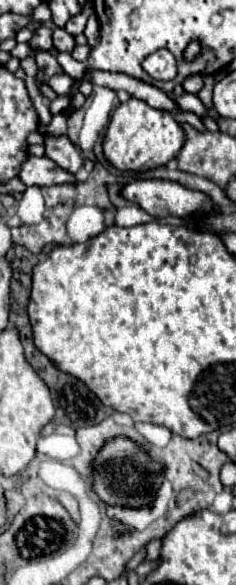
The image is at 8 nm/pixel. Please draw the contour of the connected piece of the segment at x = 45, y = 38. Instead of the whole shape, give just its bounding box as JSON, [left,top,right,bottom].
[31,25,53,51]

